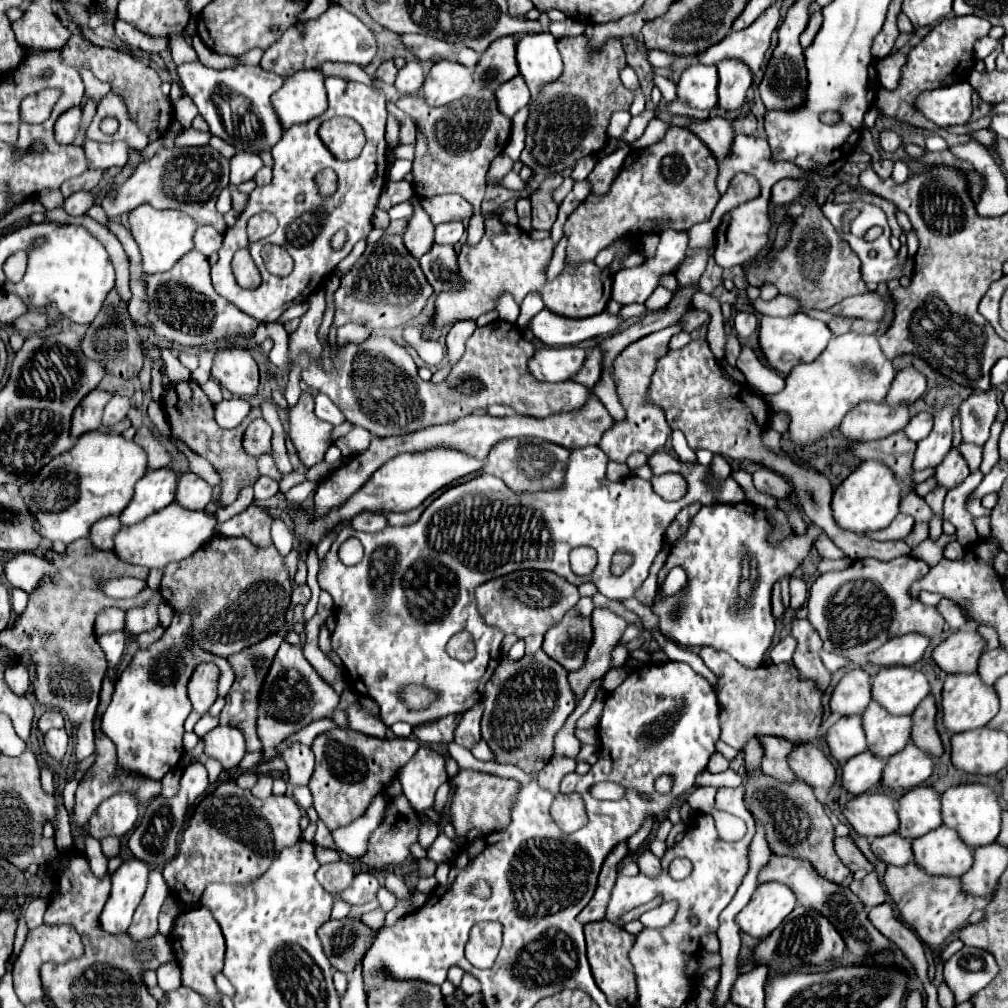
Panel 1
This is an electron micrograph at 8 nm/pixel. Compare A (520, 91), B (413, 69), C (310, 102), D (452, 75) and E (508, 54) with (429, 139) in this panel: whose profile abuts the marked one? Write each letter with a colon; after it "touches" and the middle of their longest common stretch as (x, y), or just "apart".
A: touches (499, 108)
B: touches (409, 93)
C: apart
D: touches (446, 103)
E: touches (485, 89)

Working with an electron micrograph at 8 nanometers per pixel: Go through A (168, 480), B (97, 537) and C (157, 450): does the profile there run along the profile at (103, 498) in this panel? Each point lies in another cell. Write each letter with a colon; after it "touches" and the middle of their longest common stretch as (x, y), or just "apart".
A: touches (133, 492)
B: touches (100, 519)
C: touches (144, 450)

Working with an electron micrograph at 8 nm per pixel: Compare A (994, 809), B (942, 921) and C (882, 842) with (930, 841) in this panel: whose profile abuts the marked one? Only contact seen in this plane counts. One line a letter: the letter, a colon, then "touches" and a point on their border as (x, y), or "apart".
A: touches (959, 835)
B: touches (935, 874)
C: touches (913, 849)

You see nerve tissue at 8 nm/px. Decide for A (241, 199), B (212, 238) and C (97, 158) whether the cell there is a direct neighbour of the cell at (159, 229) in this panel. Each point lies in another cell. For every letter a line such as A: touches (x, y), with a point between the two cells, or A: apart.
A: apart
B: touches (193, 237)
C: apart

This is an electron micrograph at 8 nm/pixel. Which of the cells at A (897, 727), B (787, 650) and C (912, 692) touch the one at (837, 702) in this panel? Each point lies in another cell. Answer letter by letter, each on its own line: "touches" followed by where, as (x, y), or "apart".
A: touches (867, 706)
B: apart
C: touches (870, 688)

